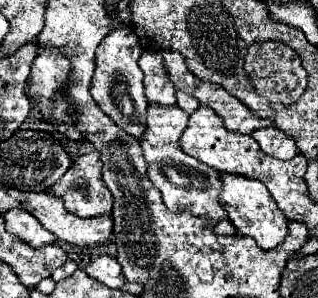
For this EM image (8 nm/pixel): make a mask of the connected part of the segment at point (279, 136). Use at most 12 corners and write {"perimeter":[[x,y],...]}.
{"perimeter":[[269,126],[251,134],[263,152],[281,160],[297,154],[295,142]]}

